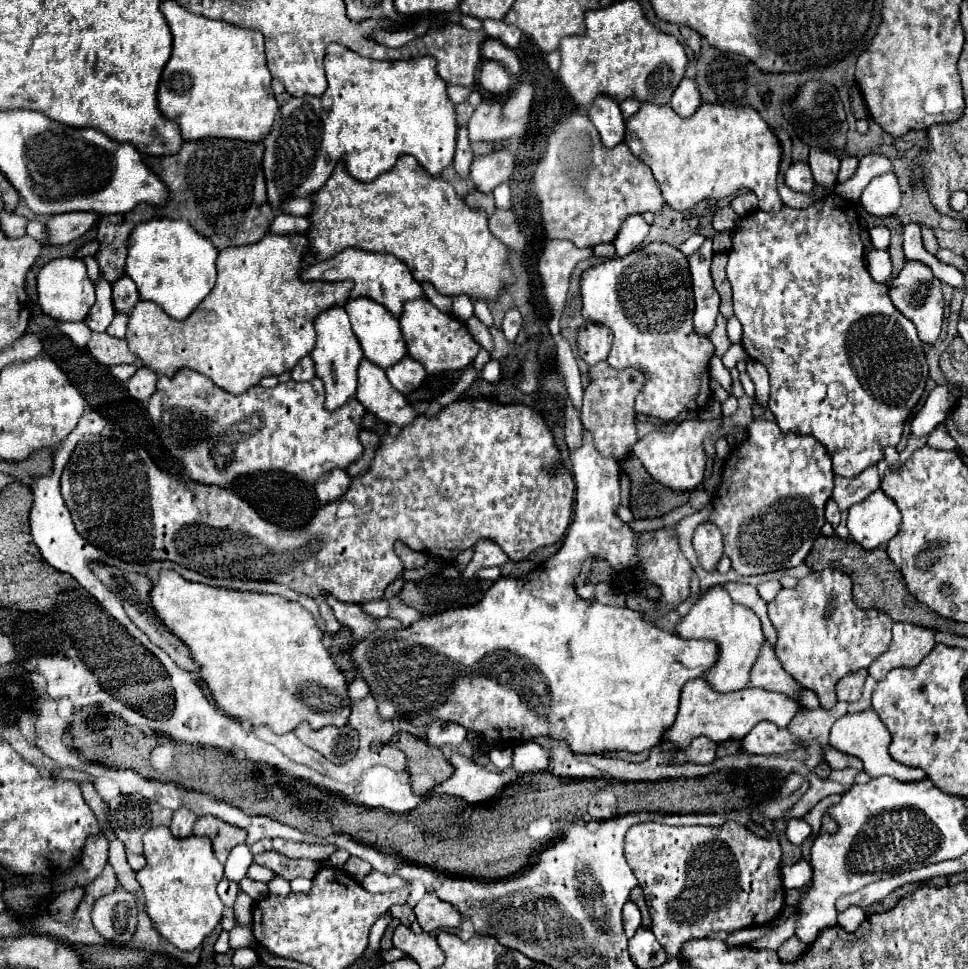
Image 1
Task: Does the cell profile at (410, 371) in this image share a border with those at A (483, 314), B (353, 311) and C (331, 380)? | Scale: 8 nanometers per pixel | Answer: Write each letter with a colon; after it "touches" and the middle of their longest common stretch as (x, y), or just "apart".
A: apart
B: touches (396, 362)
C: apart

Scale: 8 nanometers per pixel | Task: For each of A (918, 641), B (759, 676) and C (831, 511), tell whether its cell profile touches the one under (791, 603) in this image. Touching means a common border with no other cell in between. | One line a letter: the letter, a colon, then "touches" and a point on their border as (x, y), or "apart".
A: touches (887, 647)
B: touches (786, 670)
C: apart

